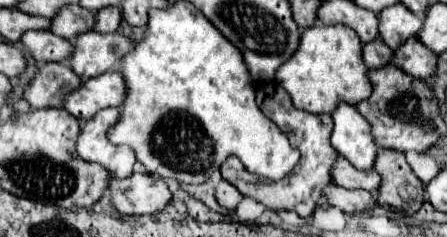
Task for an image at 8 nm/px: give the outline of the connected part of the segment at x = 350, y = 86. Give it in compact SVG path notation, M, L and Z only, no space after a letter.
M312 25L300 33L300 45L296 53L280 65L276 81L288 91L292 103L298 109L322 115L332 113L338 101L356 105L368 99L372 93L368 81L368 67L362 61L362 41L346 25Z

